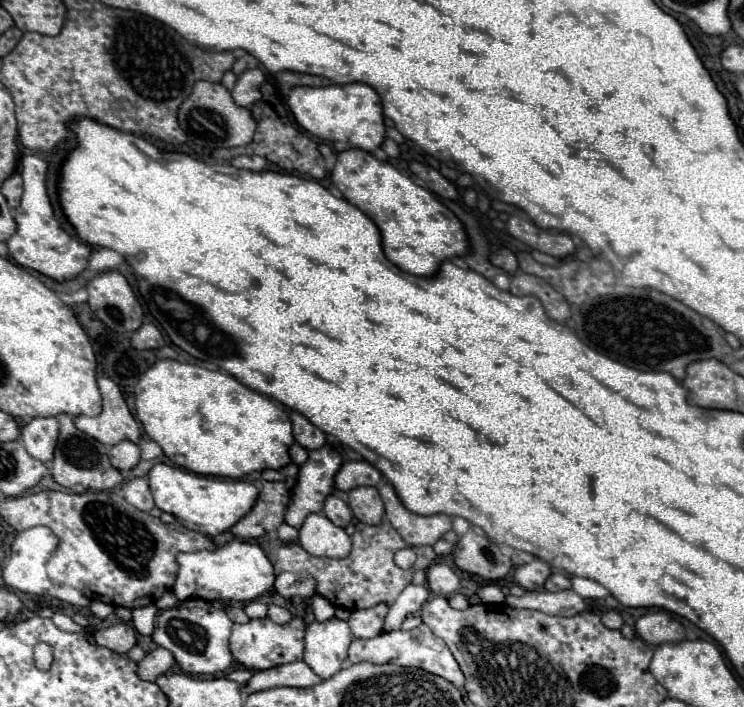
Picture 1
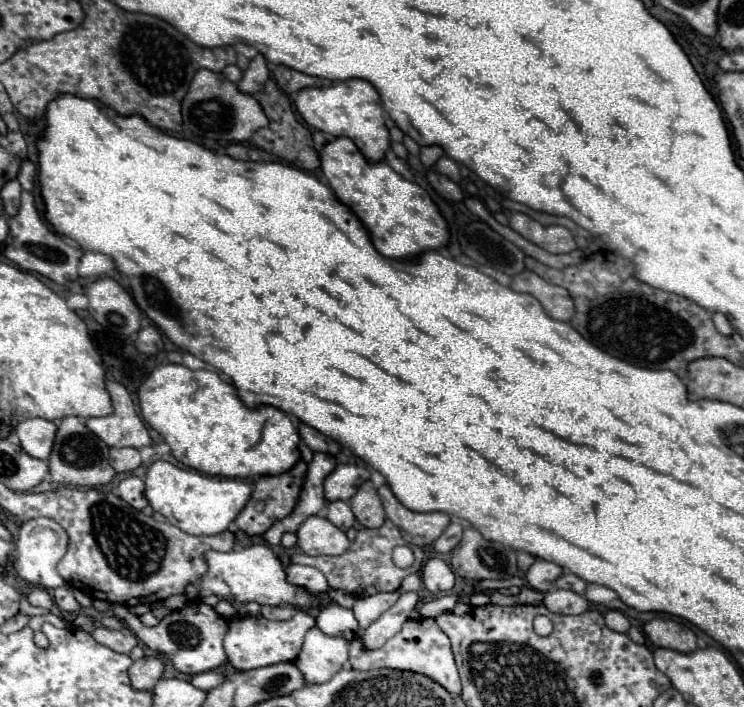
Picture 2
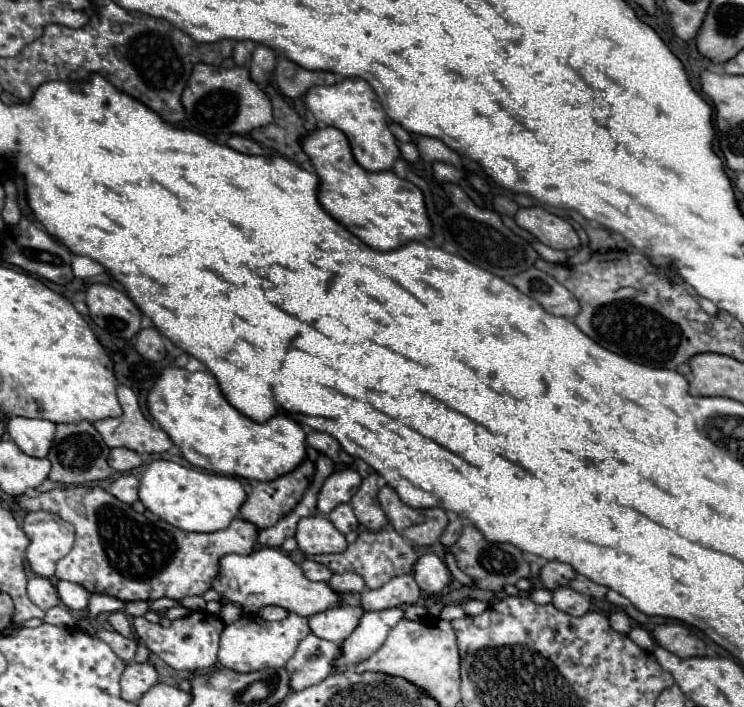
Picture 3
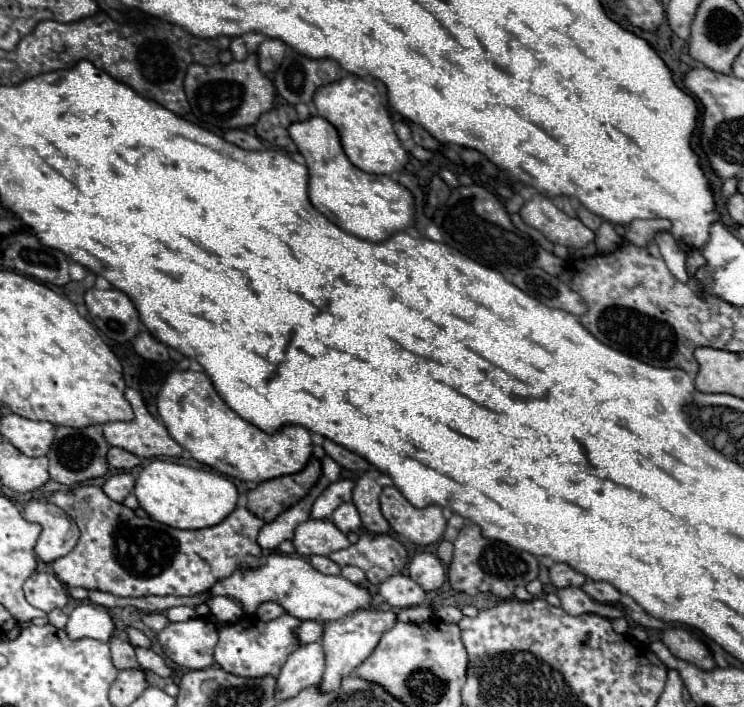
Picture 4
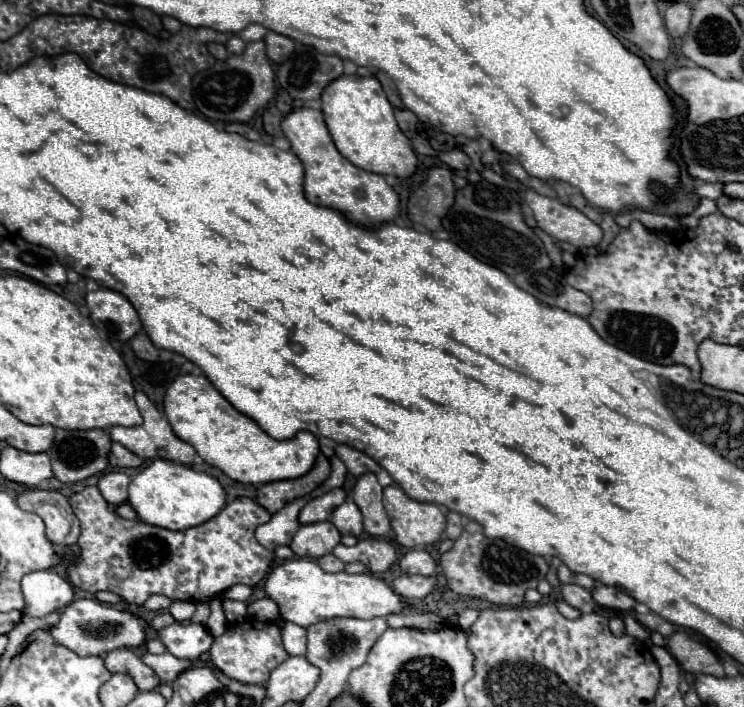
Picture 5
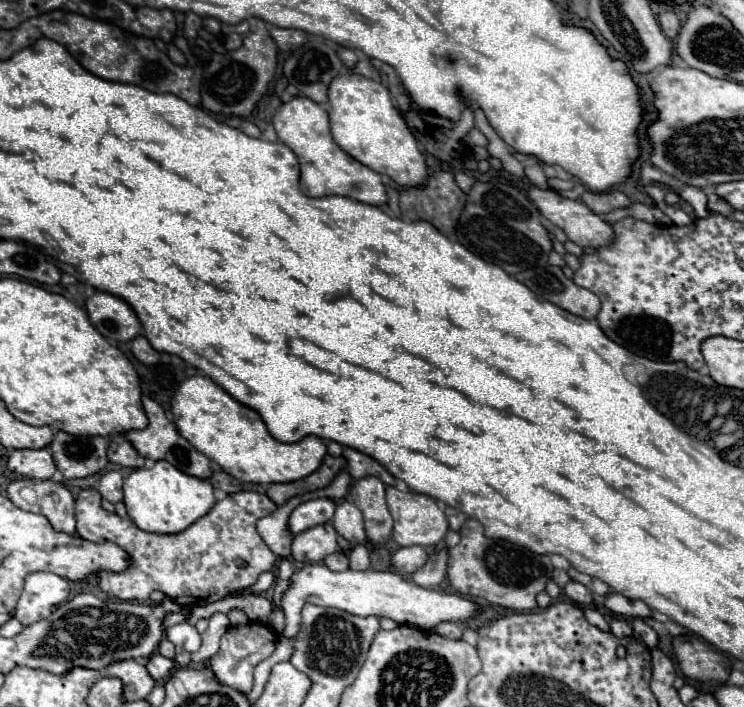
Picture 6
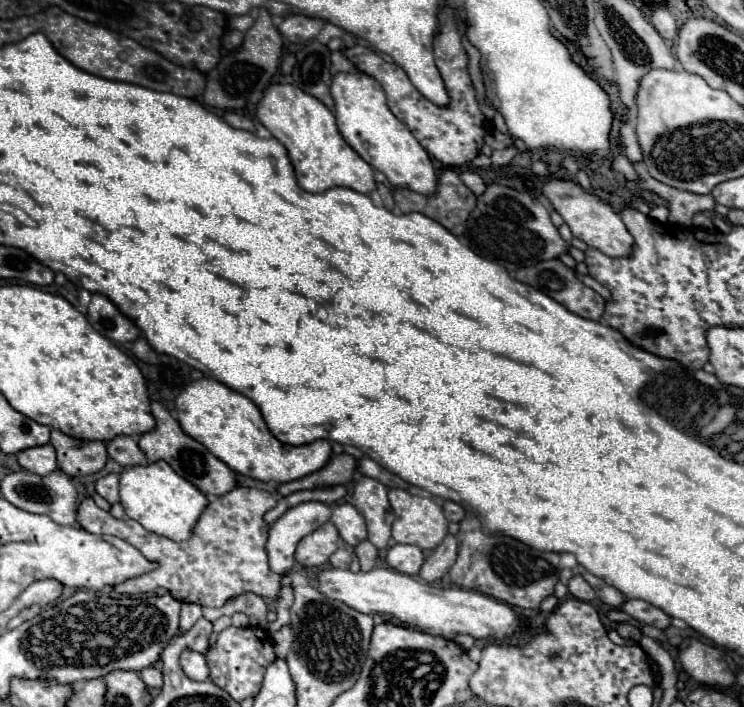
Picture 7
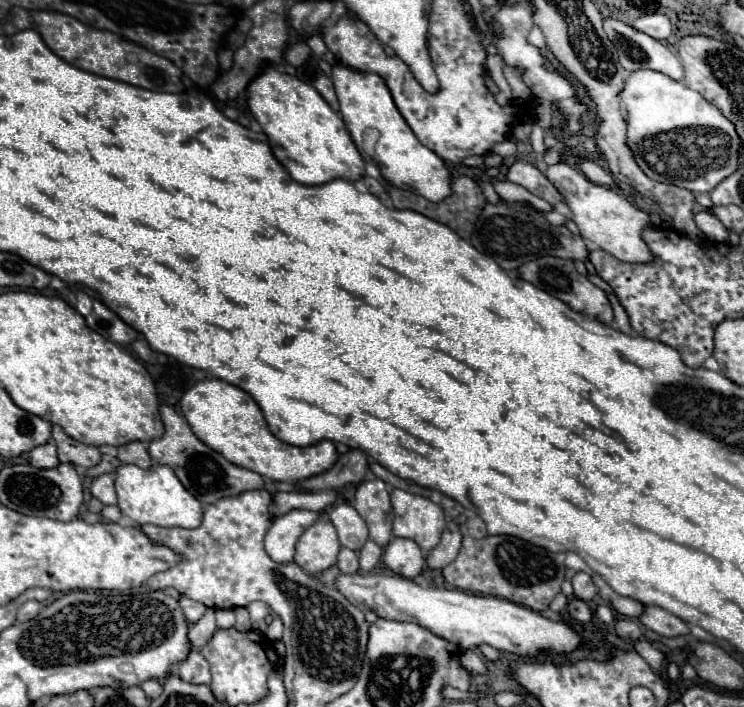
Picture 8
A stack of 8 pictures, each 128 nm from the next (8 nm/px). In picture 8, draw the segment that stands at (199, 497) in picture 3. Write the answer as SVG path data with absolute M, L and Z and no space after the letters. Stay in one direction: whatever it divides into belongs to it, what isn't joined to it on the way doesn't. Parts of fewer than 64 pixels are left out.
M122 464L116 470L116 494L118 506L126 518L136 524L154 524L164 528L198 528L202 522L202 504L196 500L176 478L172 468L154 464L148 470L142 470L134 464Z

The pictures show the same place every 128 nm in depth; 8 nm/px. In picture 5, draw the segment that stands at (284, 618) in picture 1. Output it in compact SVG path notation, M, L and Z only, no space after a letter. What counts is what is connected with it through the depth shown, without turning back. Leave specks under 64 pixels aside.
M262 598L262 600L250 602L248 604L248 614L254 616L256 620L260 620L260 622L274 622L280 616L276 602L270 600L270 598Z

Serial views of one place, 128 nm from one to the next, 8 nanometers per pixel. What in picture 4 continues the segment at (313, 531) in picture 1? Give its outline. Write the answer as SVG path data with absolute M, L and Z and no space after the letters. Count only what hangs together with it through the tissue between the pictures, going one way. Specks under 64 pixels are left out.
M310 518L304 524L298 524L292 544L300 556L314 554L328 556L330 552L338 552L350 546L348 538L326 518L324 520Z

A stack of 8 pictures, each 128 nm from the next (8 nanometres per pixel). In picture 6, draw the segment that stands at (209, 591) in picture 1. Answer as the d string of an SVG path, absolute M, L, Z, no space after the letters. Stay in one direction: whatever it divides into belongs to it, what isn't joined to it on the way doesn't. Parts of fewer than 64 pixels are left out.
M304 564L300 570L296 570L290 578L288 590L282 594L282 610L286 616L286 628L280 636L296 636L300 628L300 612L304 604L316 604L316 606L328 606L338 608L354 616L386 616L394 622L410 628L420 630L432 630L440 622L466 622L468 618L476 616L480 610L478 604L456 596L456 594L440 594L436 590L420 588L414 582L404 580L402 576L394 572L378 572L378 570L344 570L344 572L332 572L324 564Z

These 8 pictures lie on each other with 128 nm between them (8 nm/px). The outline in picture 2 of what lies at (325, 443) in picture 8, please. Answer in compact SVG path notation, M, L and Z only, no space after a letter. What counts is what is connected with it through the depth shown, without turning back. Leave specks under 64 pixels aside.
M162 364L152 370L152 374L138 388L140 412L144 420L154 428L162 440L170 446L172 456L198 472L222 478L252 478L252 476L276 476L288 472L298 460L298 430L292 418L274 408L260 404L256 408L248 408L236 394L234 384L220 378L220 374L210 370L190 370L182 364Z

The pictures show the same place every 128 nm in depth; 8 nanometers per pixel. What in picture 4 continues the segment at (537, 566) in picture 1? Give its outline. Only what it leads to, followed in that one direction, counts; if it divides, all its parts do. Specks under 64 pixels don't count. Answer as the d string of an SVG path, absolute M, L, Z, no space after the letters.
M554 564L550 568L550 582L556 588L566 588L566 586L582 586L586 578L574 568L570 568L568 564Z

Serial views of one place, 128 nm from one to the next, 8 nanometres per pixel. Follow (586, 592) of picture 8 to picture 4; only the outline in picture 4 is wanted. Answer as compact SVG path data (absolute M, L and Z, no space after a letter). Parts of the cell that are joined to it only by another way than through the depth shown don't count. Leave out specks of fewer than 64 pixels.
M574 586L560 588L558 590L558 598L560 598L560 606L568 614L572 614L572 616L580 616L580 614L588 614L588 612L602 614L606 618L618 618L618 616L622 616L620 608L616 608L616 606L604 606L604 604L592 600L582 588L574 588Z

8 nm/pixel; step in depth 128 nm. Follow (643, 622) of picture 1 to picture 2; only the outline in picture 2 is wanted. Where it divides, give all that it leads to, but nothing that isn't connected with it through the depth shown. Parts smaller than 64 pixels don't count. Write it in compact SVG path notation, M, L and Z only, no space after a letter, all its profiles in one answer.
M654 618L644 624L644 634L654 646L678 650L678 652L694 652L696 646L696 636L690 628L676 620L664 620L664 618Z

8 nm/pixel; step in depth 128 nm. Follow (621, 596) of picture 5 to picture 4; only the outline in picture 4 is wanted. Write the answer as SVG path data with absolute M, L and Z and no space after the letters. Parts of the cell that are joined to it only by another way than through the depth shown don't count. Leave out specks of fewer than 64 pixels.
M586 580L582 586L580 586L588 596L592 596L594 600L598 602L604 602L604 604L616 604L620 600L620 592L608 584L608 582L594 582L594 580Z

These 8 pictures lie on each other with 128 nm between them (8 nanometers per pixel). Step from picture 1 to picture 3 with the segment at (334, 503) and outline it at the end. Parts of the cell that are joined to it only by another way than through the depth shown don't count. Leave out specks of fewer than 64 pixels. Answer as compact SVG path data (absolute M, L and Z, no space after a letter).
M338 504L330 514L328 514L328 520L342 532L342 534L348 534L350 530L356 530L360 524L352 512L352 506L350 504Z

